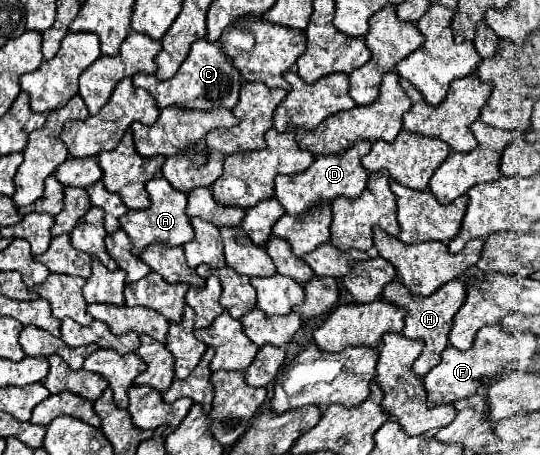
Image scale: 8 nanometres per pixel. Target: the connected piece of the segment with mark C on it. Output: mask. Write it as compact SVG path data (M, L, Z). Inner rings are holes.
M200 38L192 44L190 54L178 68L178 72L170 80L158 80L154 74L136 74L134 86L148 90L158 108L166 106L184 106L184 108L198 108L198 110L214 110L214 108L228 108L232 110L238 102L240 94L240 72L232 66L232 60L222 54L220 42L208 42L206 38Z

